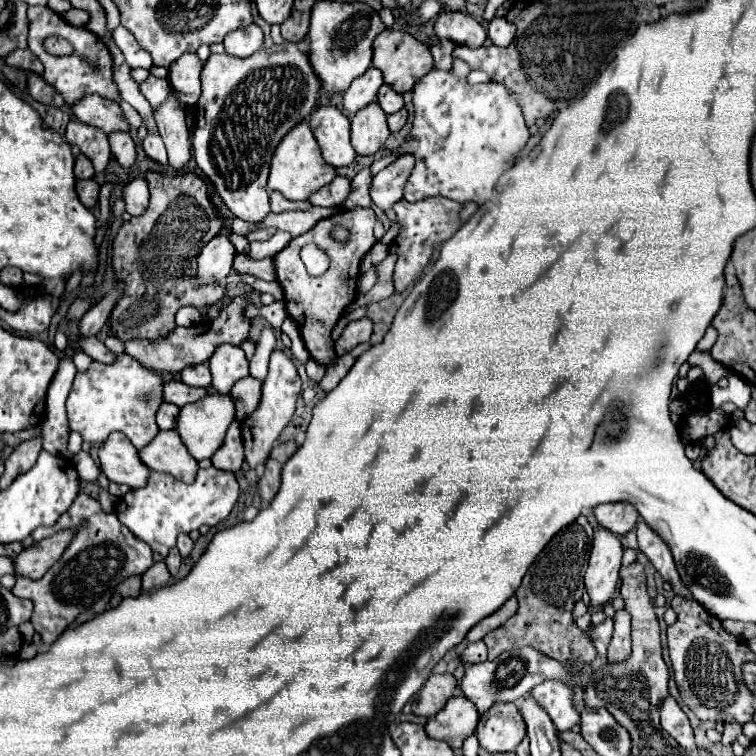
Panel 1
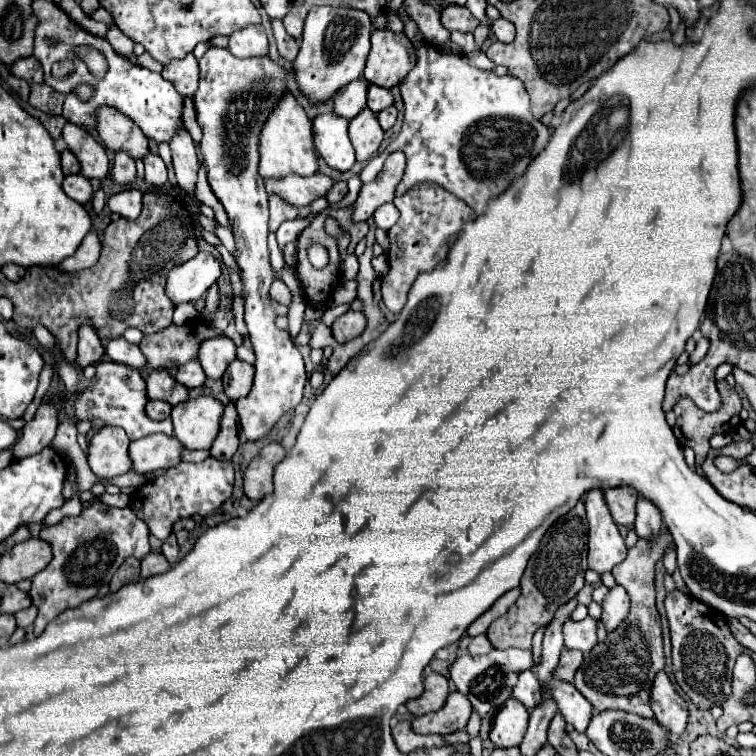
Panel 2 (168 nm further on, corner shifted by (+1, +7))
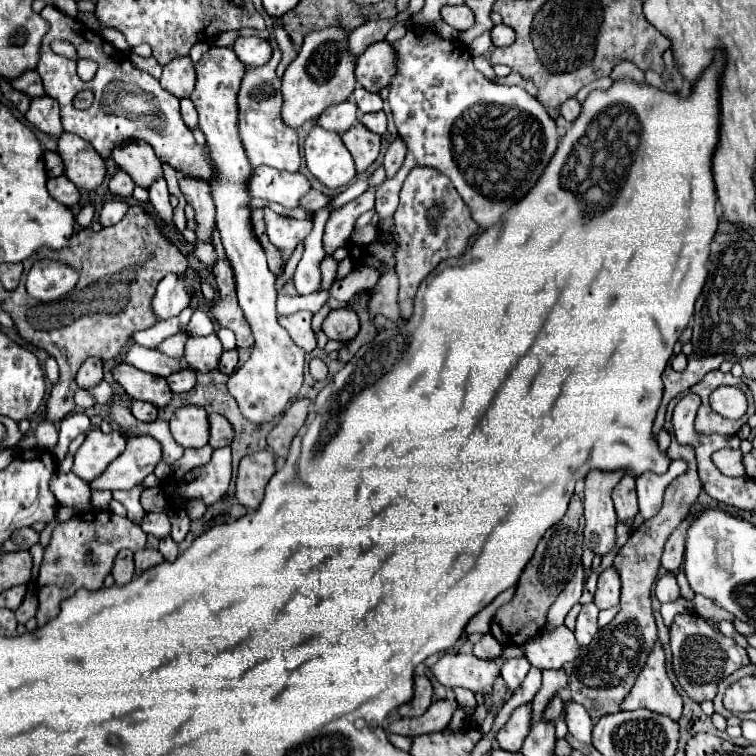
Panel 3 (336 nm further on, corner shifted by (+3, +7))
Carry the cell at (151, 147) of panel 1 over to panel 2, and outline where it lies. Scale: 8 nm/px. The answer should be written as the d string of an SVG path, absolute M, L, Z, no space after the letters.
M148 151L148 153L144 155L144 167L146 167L144 179L146 179L150 185L154 185L156 189L160 189L160 187L168 181L168 167L166 167L166 163L162 161L162 157L160 157L158 153Z

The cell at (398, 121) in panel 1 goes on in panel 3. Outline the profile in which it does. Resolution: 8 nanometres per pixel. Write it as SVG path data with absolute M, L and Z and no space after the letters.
M384 111L366 113L366 115L362 115L360 123L362 123L368 131L372 131L372 133L376 133L376 135L384 135L384 133L386 133L386 115L384 115Z

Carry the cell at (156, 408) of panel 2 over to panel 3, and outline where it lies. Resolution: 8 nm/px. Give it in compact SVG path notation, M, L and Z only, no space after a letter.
M132 401L132 407L130 407L132 415L138 419L138 421L154 421L156 419L156 413L158 409L152 405L152 403L146 403L146 401Z

